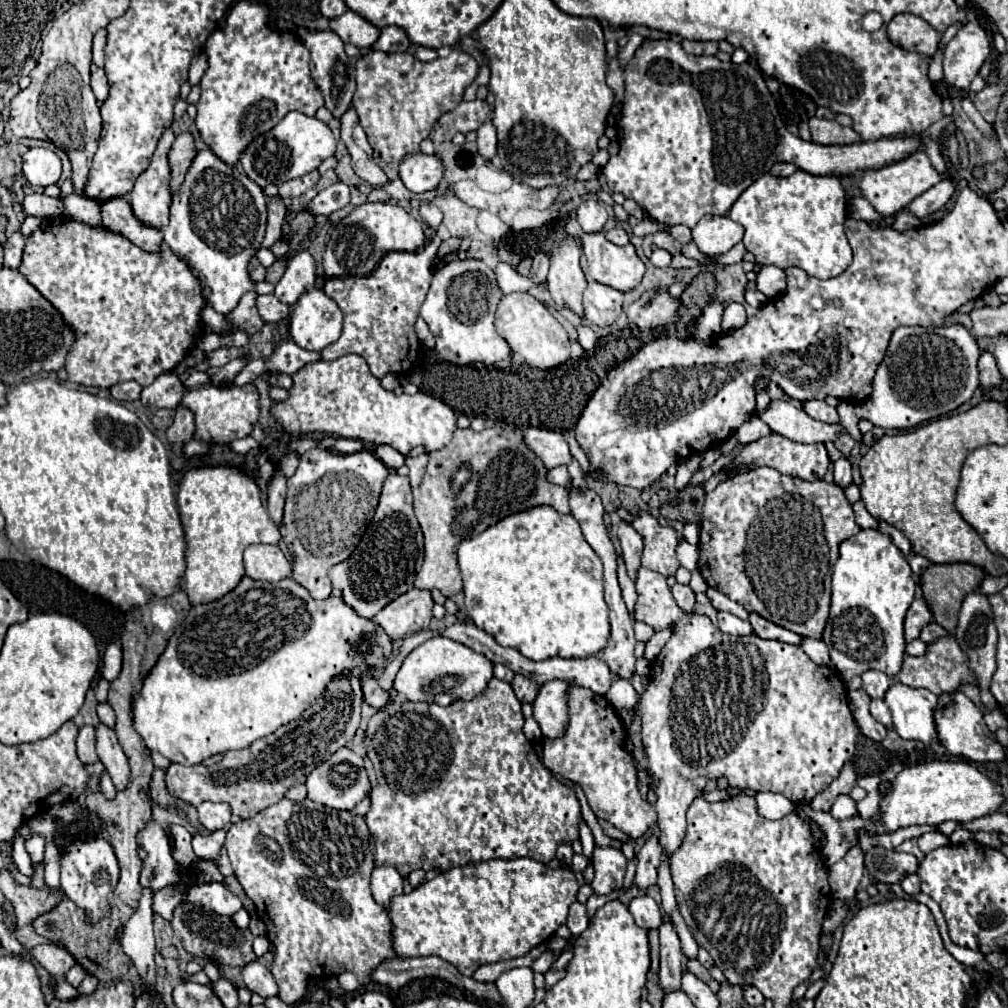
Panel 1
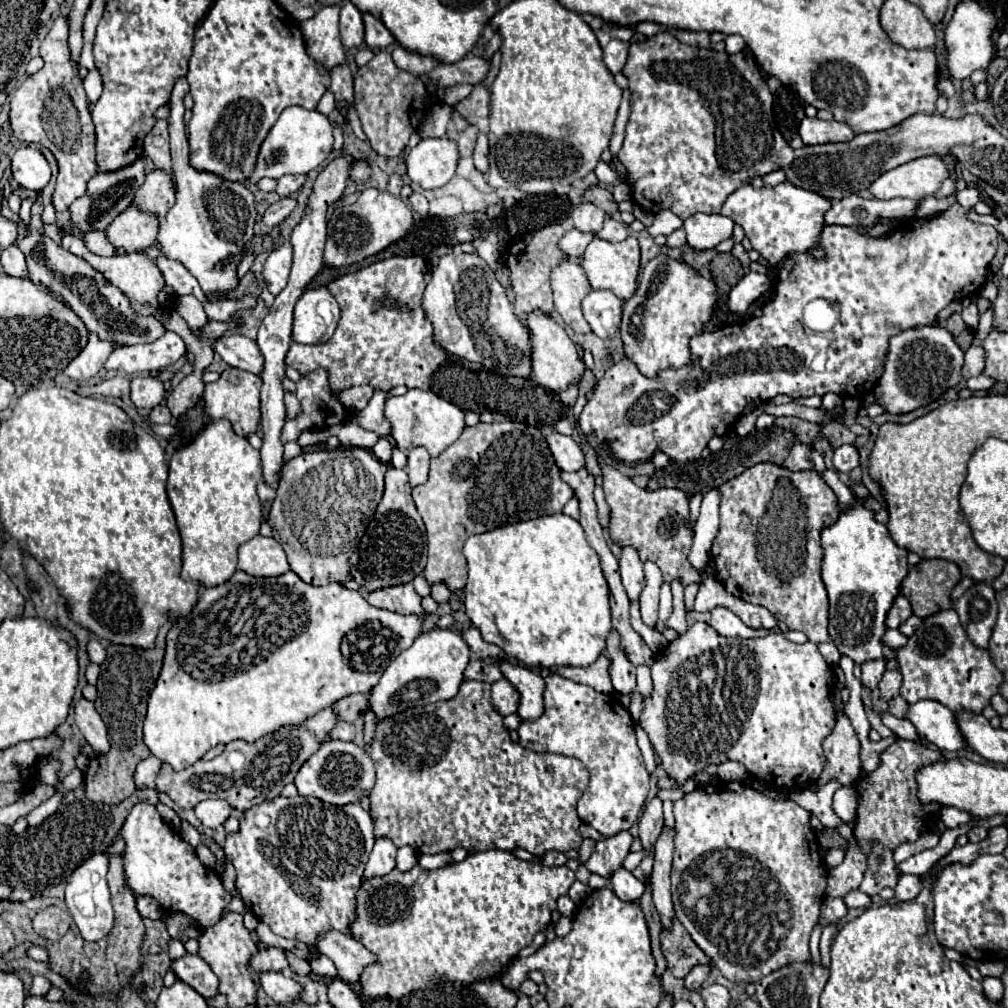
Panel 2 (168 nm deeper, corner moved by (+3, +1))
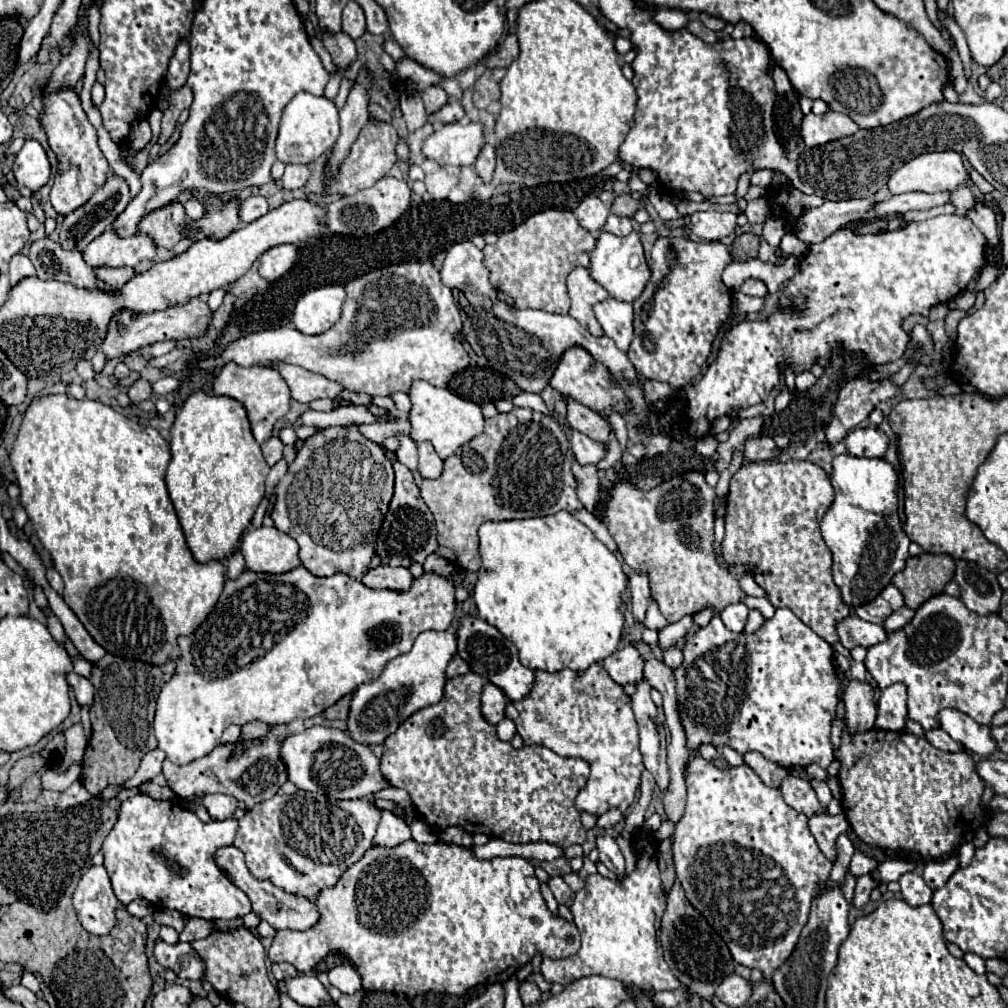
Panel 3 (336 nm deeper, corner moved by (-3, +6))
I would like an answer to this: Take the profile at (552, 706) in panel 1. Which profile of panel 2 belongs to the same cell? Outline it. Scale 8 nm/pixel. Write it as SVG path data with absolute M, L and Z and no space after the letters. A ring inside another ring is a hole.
M495 659L493 661L503 677L517 689L519 693L519 707L517 715L521 719L535 719L539 713L543 713L543 677L527 667L521 667L519 663L511 663L507 659Z

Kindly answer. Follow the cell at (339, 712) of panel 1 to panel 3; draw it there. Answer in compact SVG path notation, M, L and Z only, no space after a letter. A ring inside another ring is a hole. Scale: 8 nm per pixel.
M271 726L267 736L261 740L251 740L247 746L239 742L233 744L223 744L217 746L211 754L193 760L191 764L177 766L169 760L163 762L163 776L169 784L169 788L183 800L193 800L193 798L203 798L213 792L221 794L231 794L239 802L245 802L247 808L253 808L255 804L261 804L269 798L273 798L279 790L281 784L287 782L287 772L285 772L285 762L281 760L281 740L289 736L287 726Z

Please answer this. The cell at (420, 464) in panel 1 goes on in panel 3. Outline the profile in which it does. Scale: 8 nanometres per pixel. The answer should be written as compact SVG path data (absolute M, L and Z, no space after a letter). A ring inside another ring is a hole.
M419 442L419 466L417 472L421 478L437 478L443 470L443 460L437 456L435 448L429 442Z

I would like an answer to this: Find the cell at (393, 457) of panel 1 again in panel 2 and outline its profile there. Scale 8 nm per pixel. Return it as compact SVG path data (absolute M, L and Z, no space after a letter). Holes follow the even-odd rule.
M379 439L379 441L373 445L371 451L377 455L377 459L379 459L381 463L389 463L389 461L391 461L391 445L389 445L387 439Z

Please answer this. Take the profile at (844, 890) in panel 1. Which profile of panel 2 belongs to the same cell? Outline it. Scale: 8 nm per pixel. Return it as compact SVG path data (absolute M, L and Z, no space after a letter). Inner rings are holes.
M829 779L819 791L809 791L809 789L799 789L799 791L791 791L789 797L803 805L807 811L815 813L819 817L819 821L825 825L825 827L837 827L841 825L843 821L835 815L833 807L831 807L831 797L833 793L843 787L837 779Z

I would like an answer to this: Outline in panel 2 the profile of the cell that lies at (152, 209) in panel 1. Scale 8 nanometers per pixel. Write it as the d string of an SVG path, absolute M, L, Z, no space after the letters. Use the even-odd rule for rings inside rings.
M135 205L127 207L115 221L107 227L107 241L115 247L117 255L141 253L155 245L159 231L157 217L141 213Z

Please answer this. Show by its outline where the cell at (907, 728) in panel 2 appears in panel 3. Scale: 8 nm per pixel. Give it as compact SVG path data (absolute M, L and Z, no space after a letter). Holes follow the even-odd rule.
M931 728L931 730L925 730L925 740L929 744L933 744L935 748L939 750L949 750L949 752L957 752L957 750L963 750L963 746L959 742L955 742L947 732L943 732L941 728Z

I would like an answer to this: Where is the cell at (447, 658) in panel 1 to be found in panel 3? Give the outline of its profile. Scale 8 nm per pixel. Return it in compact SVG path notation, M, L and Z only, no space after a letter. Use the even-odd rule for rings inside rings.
M449 630L421 632L407 654L401 654L395 660L387 662L377 680L359 686L353 692L351 712L347 720L351 738L369 746L381 744L413 712L437 704L443 696L447 682L445 670L455 654L457 654L457 636L453 632Z

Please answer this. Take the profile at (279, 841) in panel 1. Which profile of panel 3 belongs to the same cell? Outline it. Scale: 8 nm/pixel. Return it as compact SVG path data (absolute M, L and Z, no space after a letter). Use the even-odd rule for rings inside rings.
M297 790L291 796L277 794L247 810L239 820L235 846L245 854L245 864L249 872L257 876L257 880L269 880L283 892L305 896L307 900L315 902L321 894L321 888L331 888L333 884L337 884L345 868L361 860L361 856L365 856L365 852L373 846L373 836L377 832L379 820L381 810L375 806L373 796L365 796L359 800L333 800L323 794Z

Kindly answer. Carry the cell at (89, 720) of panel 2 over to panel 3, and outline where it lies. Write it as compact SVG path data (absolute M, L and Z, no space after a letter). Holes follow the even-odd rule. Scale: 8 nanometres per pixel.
M75 672L67 674L67 680L69 680L69 684L71 684L73 692L75 692L75 698L77 698L79 706L91 710L93 708L93 684L87 678L77 676Z

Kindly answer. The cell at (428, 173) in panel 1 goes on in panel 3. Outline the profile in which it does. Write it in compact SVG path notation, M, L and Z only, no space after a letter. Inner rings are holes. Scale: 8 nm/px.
M453 122L453 124L445 124L435 128L435 132L423 142L423 156L435 160L439 166L455 166L455 168L463 168L463 166L473 166L477 154L481 152L483 146L483 126L477 122Z

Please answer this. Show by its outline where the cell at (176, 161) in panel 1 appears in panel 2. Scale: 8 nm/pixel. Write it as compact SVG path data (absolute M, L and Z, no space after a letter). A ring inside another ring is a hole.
M159 169L147 173L143 187L139 187L133 197L133 205L139 207L139 211L151 213L161 221L165 213L175 205L175 189L169 175Z

